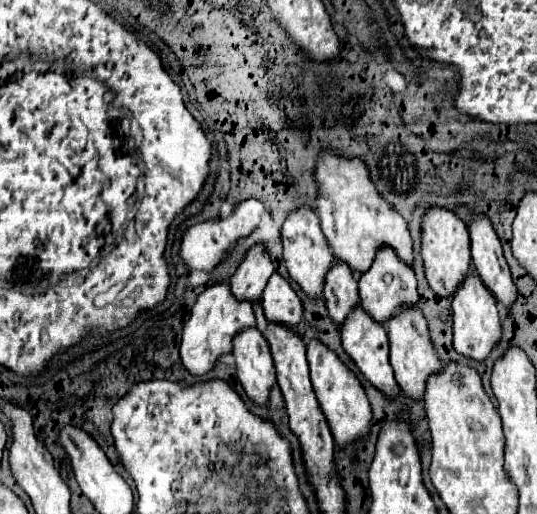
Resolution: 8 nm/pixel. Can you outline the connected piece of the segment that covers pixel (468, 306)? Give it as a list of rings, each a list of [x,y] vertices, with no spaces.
[[[469,269],[467,277],[457,285],[453,293],[453,345],[459,353],[481,361],[489,355],[499,337],[501,337],[501,325],[499,325],[497,301],[493,293],[481,283],[481,277],[473,269]]]

